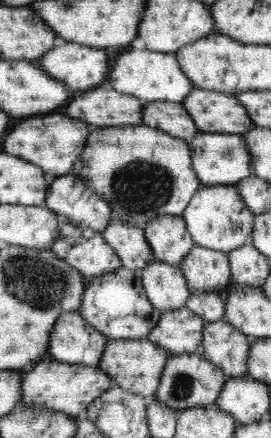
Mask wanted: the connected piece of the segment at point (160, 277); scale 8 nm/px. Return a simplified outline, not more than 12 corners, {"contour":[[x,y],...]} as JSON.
{"contour":[[154,261],[141,281],[162,313],[186,307],[191,296],[181,268]]}

